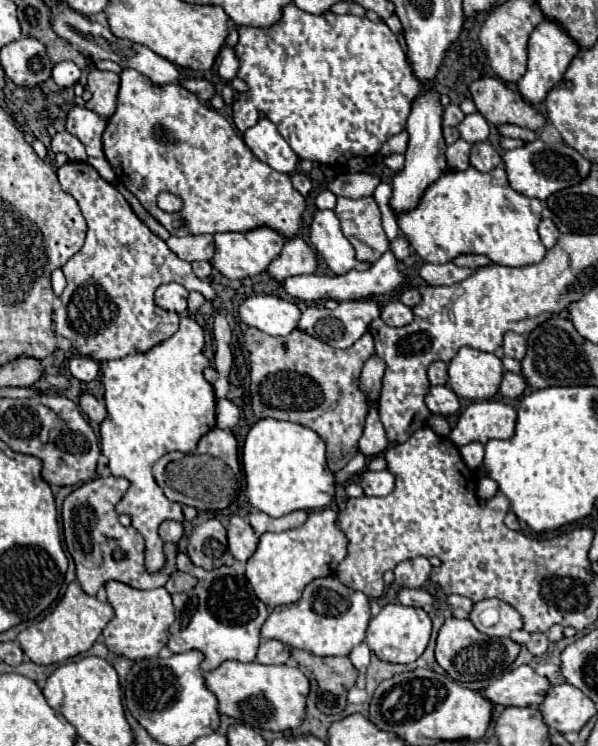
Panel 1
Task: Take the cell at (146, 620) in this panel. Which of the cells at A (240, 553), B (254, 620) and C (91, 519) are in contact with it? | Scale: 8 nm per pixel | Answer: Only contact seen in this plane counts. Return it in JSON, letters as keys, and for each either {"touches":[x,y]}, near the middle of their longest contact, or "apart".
{"A":"apart","B":{"touches":[173,621]},"C":{"touches":[132,586]}}

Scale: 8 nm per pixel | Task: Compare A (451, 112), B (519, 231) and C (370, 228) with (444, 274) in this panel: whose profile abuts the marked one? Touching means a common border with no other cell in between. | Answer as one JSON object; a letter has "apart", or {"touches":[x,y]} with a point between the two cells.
{"A":"apart","B":{"touches":[438,263]},"C":"apart"}

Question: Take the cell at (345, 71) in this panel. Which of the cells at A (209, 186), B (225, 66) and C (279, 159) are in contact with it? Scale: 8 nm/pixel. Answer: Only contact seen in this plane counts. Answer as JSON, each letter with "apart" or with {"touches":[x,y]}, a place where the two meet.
{"A":{"touches":[235,128]},"B":{"touches":[237,61]},"C":{"touches":[278,131]}}

